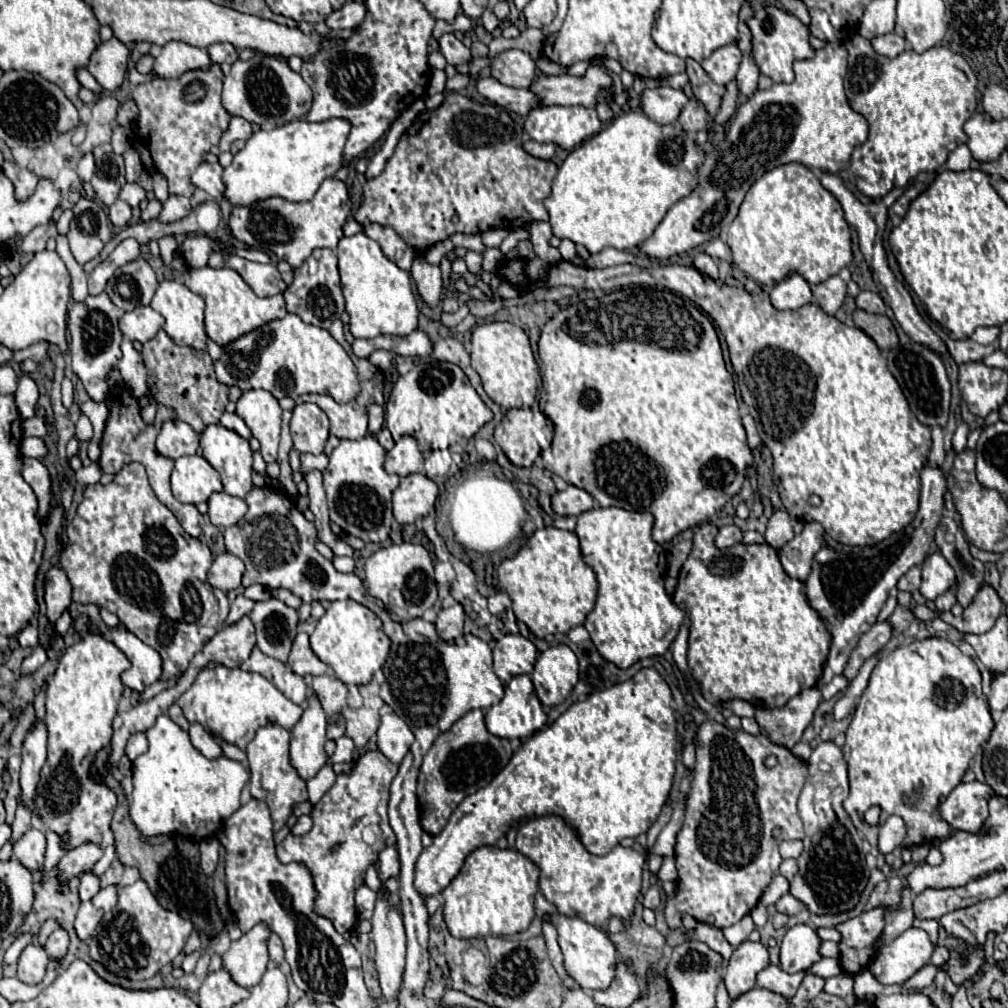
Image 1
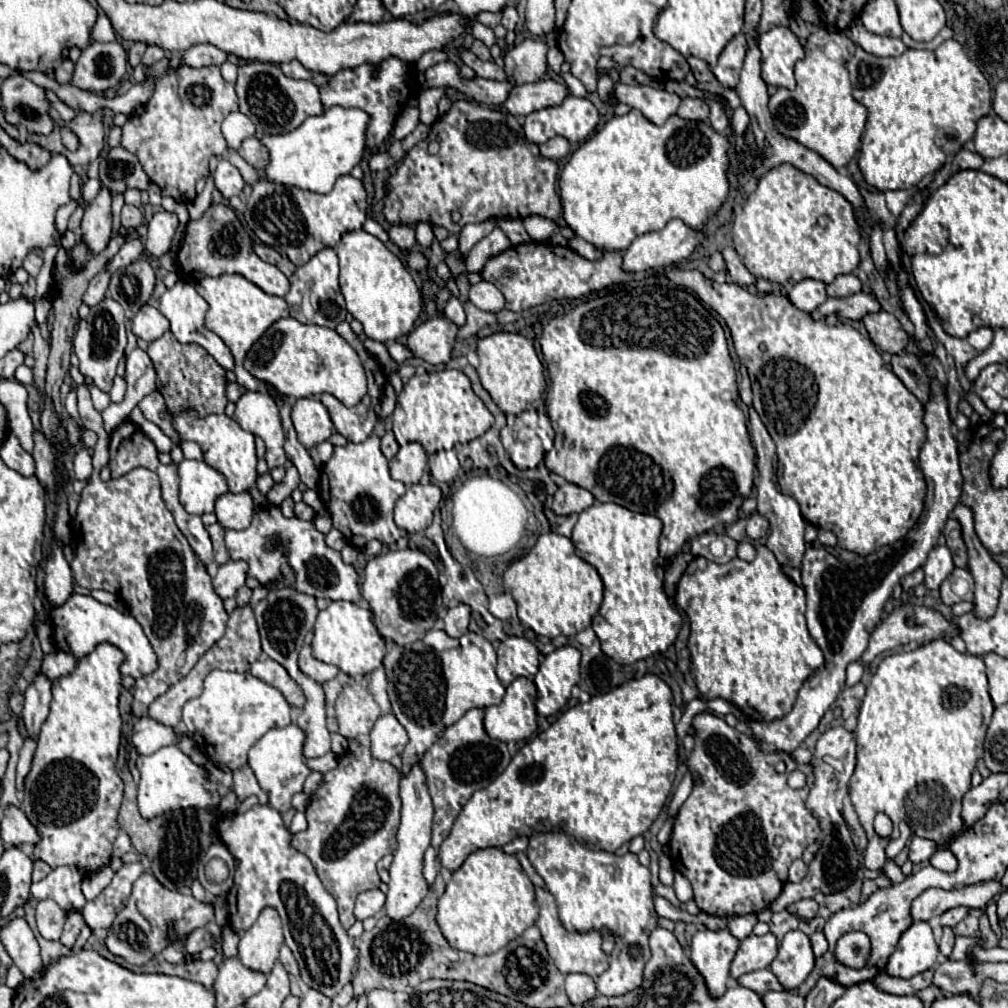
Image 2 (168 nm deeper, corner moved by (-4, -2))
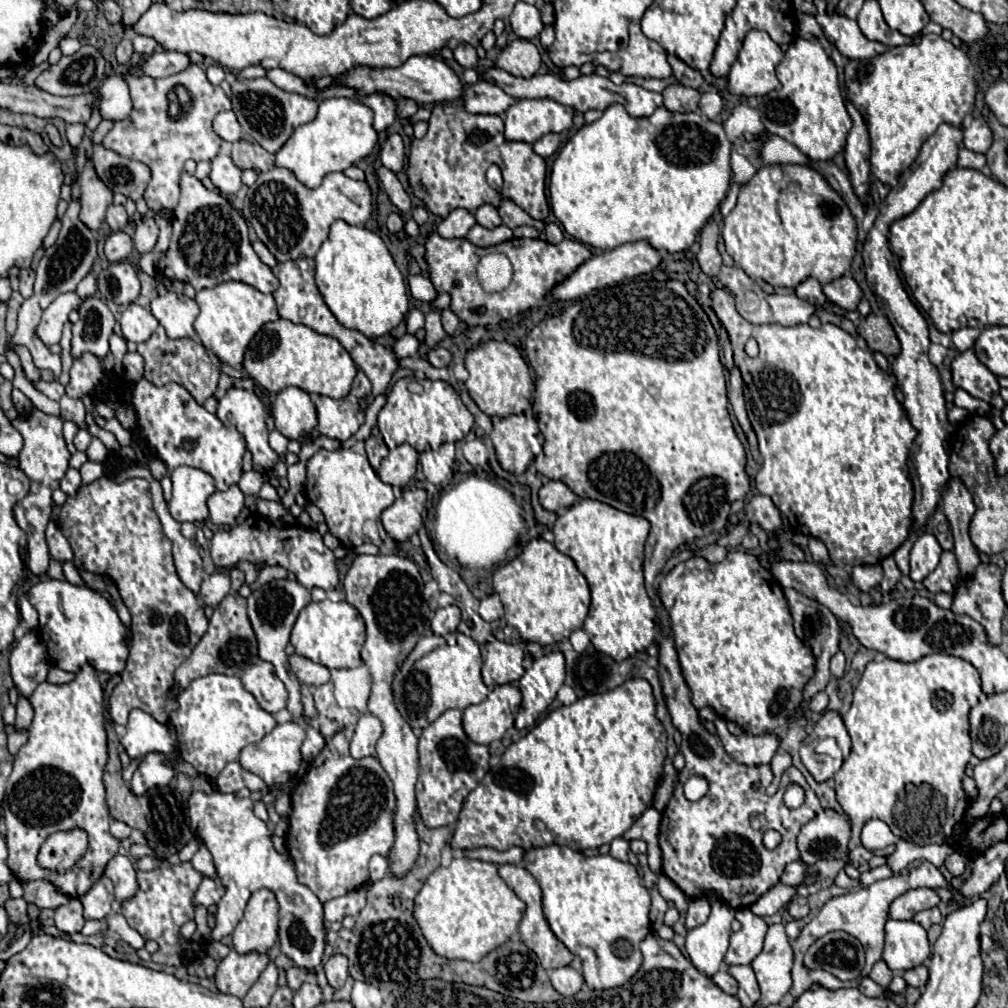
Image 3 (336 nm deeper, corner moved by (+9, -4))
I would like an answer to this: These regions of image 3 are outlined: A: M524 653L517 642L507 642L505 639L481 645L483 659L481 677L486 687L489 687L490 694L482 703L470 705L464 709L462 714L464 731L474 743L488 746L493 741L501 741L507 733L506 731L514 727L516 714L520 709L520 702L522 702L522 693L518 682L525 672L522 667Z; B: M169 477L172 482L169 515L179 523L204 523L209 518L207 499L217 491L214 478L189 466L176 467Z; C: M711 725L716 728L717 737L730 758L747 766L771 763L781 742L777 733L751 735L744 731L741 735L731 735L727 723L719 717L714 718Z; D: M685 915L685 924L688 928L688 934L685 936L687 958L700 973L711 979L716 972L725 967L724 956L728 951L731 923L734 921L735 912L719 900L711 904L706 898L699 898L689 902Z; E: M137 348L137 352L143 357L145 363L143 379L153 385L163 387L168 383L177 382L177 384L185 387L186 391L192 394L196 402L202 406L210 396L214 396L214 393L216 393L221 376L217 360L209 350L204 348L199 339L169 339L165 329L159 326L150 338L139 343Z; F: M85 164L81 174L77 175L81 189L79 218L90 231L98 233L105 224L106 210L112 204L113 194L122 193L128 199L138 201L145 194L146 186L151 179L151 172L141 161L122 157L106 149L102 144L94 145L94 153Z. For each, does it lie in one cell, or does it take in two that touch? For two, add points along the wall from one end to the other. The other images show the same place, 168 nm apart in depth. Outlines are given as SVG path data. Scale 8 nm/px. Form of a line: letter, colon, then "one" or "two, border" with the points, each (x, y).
A: two, border (517, 683), (506, 682), (504, 684), (496, 684), (490, 690)
B: one
C: one
D: two, border (711, 904), (707, 919), (702, 924), (688, 930)
E: one
F: two, border (90, 159), (93, 171), (97, 177), (113, 193)

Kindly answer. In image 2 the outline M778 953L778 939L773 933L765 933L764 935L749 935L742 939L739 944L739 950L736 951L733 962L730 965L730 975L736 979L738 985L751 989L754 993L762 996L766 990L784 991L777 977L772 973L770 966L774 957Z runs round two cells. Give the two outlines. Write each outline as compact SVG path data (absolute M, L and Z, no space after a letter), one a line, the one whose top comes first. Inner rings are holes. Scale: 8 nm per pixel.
M765 933L764 935L749 935L749 937L742 939L739 944L739 950L736 951L733 962L730 965L730 975L736 980L742 974L749 973L758 969L770 968L771 962L778 953L778 939L773 933Z
M770 968L758 969L742 974L736 981L741 987L751 989L751 991L757 993L759 996L765 994L766 990L784 991Z

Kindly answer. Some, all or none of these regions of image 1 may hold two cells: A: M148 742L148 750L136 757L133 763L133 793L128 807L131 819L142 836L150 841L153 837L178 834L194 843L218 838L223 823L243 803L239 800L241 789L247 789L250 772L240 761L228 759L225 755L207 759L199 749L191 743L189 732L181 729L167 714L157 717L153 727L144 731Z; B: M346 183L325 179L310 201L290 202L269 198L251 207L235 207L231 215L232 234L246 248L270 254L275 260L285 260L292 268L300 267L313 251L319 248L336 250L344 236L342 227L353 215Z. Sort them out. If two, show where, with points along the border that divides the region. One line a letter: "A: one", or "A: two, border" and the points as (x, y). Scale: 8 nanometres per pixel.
A: one
B: one

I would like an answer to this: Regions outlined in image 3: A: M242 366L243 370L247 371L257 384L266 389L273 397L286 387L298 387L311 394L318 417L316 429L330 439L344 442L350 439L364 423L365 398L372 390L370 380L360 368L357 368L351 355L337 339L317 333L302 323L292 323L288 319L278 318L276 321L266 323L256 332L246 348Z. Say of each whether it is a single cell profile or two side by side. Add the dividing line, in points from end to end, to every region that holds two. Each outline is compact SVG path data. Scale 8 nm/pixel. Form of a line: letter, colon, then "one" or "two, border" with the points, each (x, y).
A: two, border (357, 368), (350, 389), (342, 398), (331, 398), (317, 393), (312, 395)

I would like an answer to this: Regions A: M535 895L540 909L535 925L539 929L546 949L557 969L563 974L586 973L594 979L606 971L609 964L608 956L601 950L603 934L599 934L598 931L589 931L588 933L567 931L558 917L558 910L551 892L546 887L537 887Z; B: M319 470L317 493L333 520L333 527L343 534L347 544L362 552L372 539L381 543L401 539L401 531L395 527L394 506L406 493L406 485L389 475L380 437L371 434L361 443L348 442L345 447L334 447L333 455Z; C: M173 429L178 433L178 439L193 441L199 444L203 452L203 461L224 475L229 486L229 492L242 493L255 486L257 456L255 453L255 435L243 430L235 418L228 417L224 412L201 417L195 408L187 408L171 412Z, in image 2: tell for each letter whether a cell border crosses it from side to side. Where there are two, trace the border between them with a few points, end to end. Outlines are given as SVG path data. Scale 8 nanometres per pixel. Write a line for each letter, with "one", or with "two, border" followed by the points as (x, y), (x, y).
A: one
B: one
C: one

